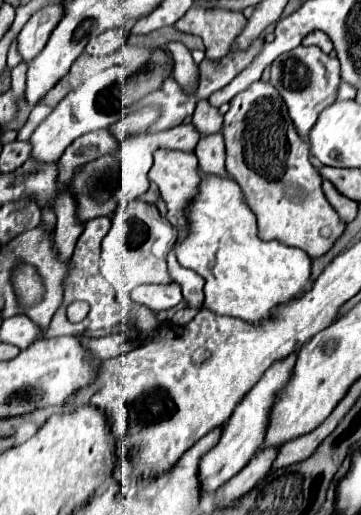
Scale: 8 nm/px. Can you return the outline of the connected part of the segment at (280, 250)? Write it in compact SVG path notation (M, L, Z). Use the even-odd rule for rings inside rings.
M204 176L200 182L200 192L196 200L188 206L186 214L188 224L188 236L176 246L178 262L184 268L190 268L198 272L206 284L204 284L204 306L210 308L216 314L240 318L252 326L262 324L268 320L276 306L288 304L294 298L300 298L304 292L312 288L310 280L310 258L306 252L286 246L278 240L260 240L258 228L256 228L256 216L246 206L244 196L240 192L240 186L232 178L220 178L220 176Z

